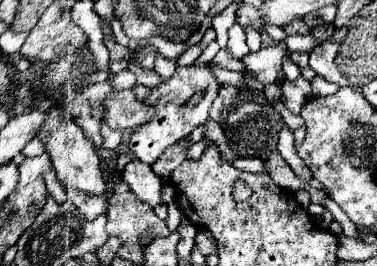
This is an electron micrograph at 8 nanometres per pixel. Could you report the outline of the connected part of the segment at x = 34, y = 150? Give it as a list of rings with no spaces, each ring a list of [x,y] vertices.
[[[33,138],[33,140],[23,148],[23,154],[29,156],[29,158],[35,158],[35,156],[39,156],[39,154],[43,154],[43,152],[45,152],[45,144],[43,144],[39,138]]]

